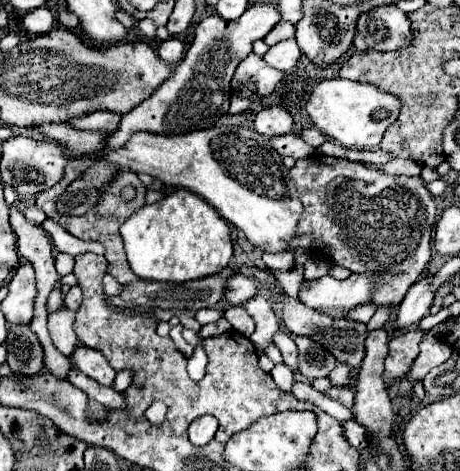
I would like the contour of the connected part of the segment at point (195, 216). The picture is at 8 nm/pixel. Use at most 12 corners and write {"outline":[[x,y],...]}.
{"outline":[[175,189],[121,237],[131,271],[185,283],[233,257],[225,219]]}

